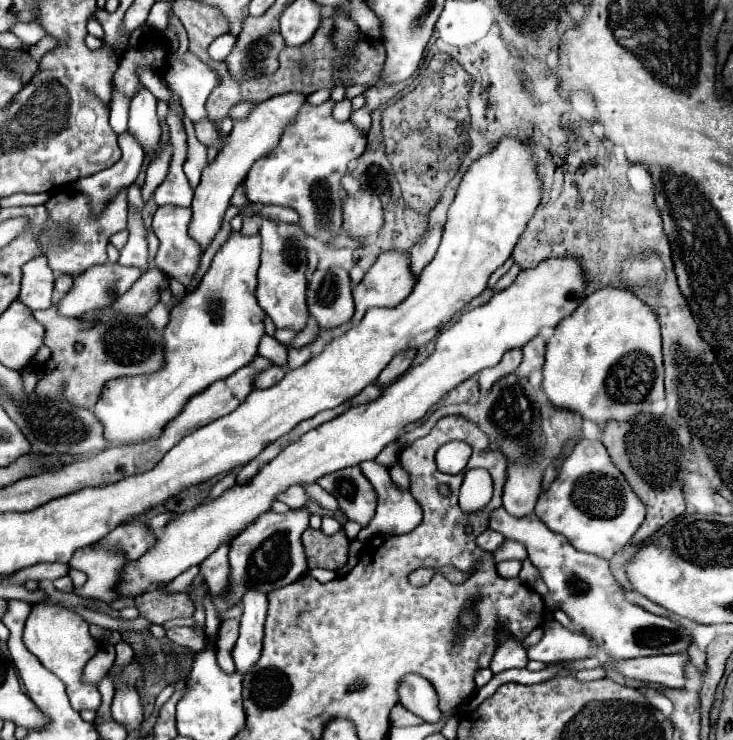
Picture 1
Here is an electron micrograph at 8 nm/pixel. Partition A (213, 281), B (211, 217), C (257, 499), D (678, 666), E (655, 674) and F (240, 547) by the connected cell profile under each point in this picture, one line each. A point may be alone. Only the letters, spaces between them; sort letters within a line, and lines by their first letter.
A
B
C
D E
F

